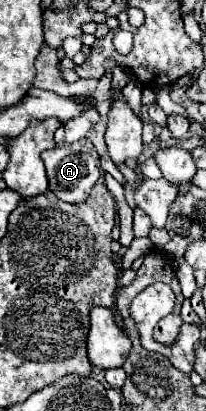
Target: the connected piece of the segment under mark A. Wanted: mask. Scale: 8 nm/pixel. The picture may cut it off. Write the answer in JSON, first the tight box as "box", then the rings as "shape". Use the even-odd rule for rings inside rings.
{"box":[42,145,100,203],"shape":[[[56,145],[42,153],[50,191],[66,203],[80,203],[88,199],[92,185],[100,177],[98,161],[84,151],[72,151],[66,145]]]}

